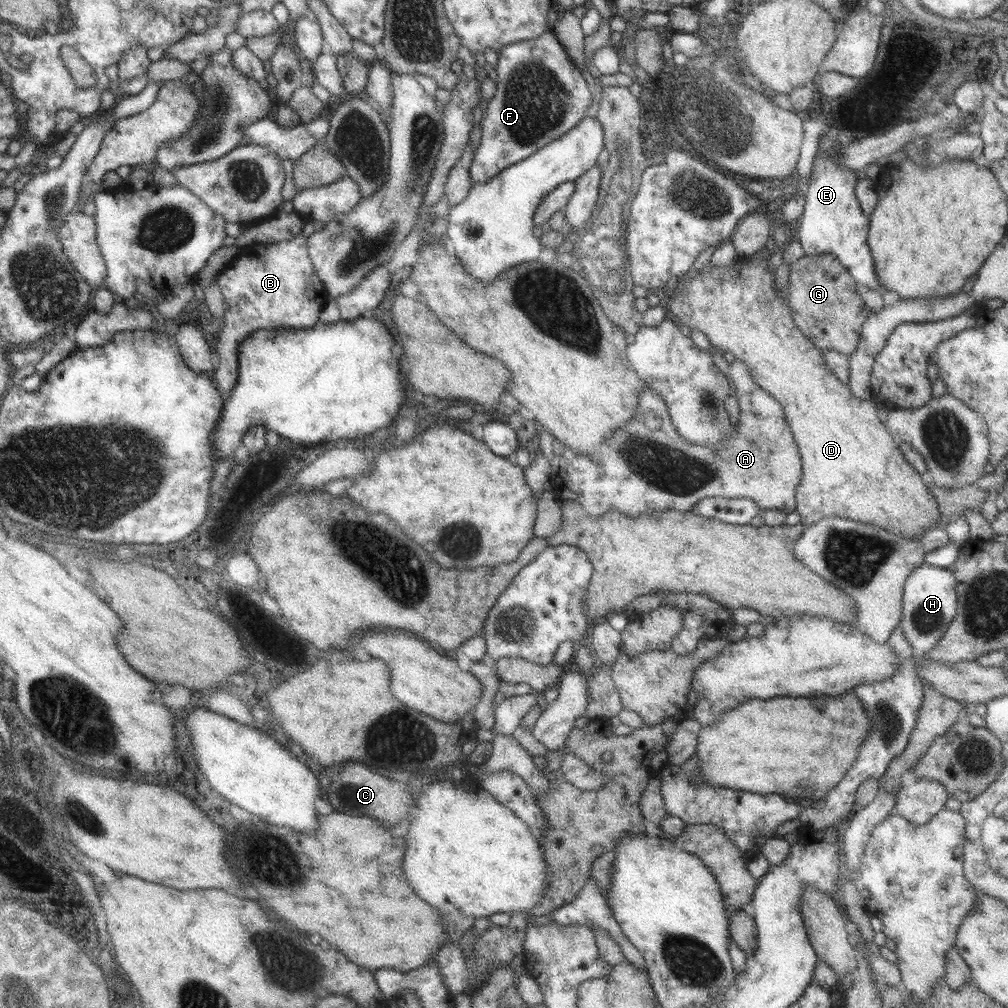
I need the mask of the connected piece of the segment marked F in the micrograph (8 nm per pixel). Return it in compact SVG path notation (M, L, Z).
M549 29L536 39L503 46L501 50L498 50L495 72L497 77L495 94L492 99L487 100L485 117L480 123L480 143L475 149L468 170L469 180L474 184L487 182L492 176L514 163L528 158L552 140L573 129L584 118L592 102L591 91L587 87L581 71L565 54L562 44Z

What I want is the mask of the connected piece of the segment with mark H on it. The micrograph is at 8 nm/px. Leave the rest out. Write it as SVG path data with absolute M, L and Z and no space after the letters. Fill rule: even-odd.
M925 562L907 576L903 584L902 591L902 615L899 621L901 634L905 638L905 642L912 646L916 656L920 656L922 652L929 650L939 638L945 634L947 626L952 622L956 613L957 600L955 593L955 578L951 572L937 566L931 566Z

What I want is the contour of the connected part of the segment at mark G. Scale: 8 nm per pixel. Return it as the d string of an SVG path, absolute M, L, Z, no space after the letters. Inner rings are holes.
M831 253L802 257L788 267L788 300L795 326L822 351L834 350L849 356L854 352L862 324L871 312L856 293L856 282Z

